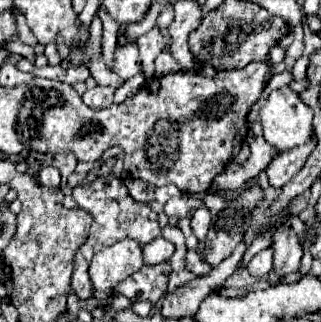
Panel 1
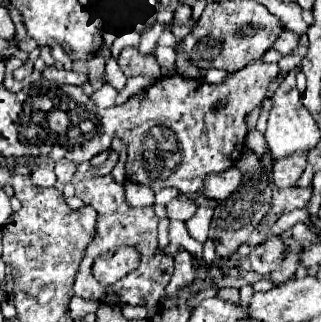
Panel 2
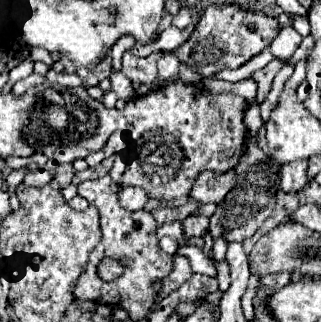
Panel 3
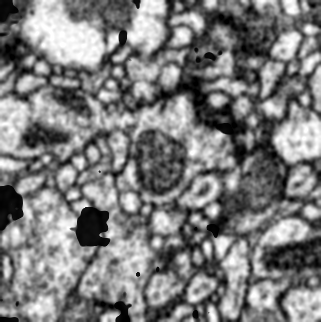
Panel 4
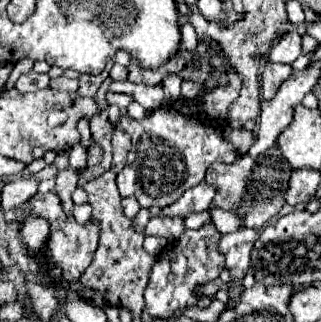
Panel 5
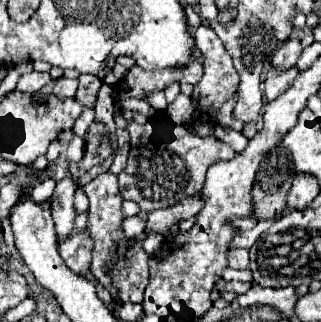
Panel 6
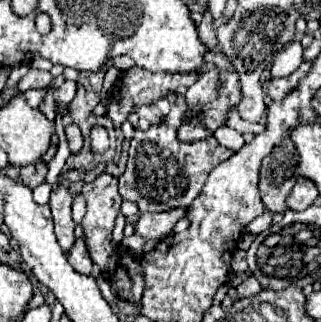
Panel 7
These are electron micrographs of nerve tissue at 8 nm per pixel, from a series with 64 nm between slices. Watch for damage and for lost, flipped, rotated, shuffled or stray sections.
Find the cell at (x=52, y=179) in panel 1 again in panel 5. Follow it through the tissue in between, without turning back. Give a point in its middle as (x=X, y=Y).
(x=14, y=194)

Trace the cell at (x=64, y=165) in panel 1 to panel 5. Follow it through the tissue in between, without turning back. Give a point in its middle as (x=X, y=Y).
(x=66, y=183)

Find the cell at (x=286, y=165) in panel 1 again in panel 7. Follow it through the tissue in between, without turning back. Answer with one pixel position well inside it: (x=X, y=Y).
(x=305, y=194)

